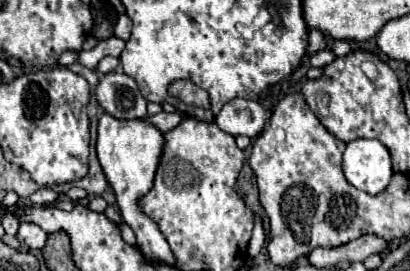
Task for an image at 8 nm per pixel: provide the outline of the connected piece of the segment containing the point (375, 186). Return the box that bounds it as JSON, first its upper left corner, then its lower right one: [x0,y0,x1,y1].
[342,139,394,195]

